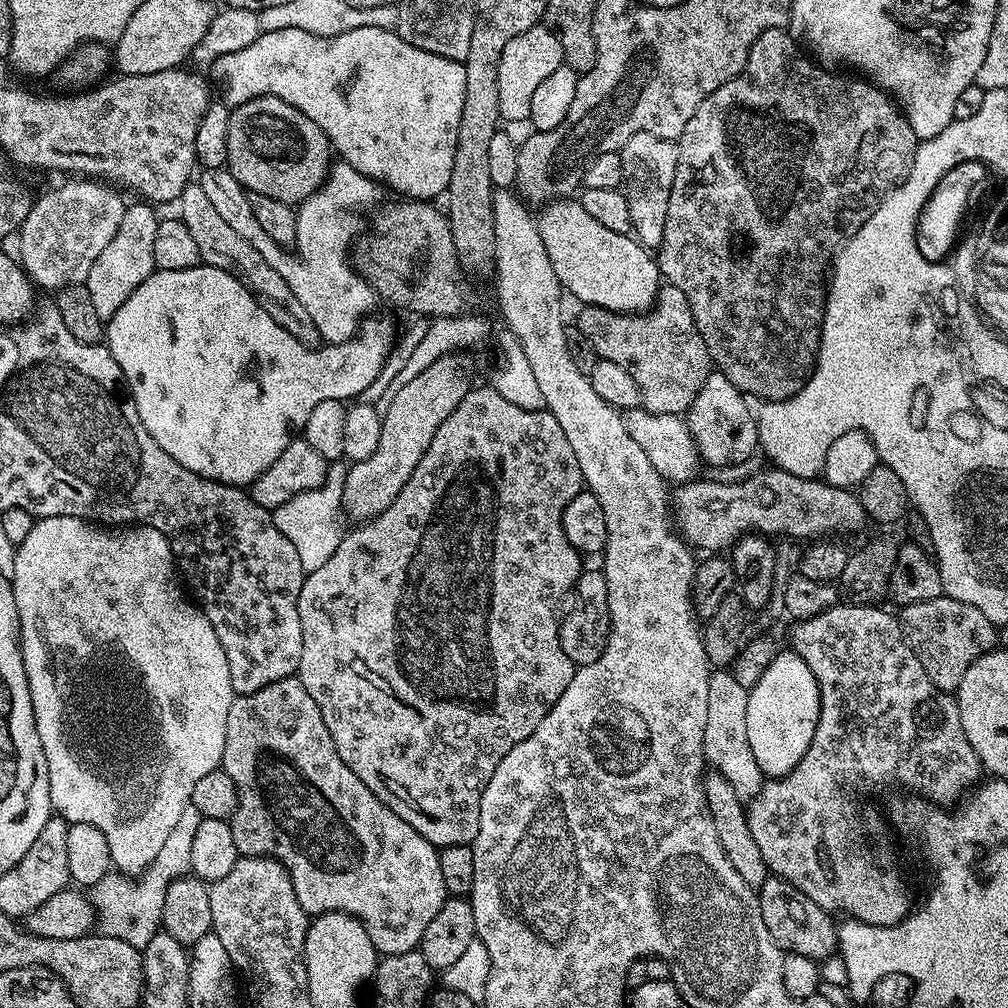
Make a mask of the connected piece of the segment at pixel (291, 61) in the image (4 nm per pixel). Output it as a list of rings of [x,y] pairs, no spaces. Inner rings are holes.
[[[362,26],[358,30],[346,30],[337,36],[319,36],[310,34],[306,30],[274,30],[273,32],[261,32],[260,37],[246,50],[238,50],[234,54],[222,54],[210,65],[210,84],[218,95],[219,103],[228,107],[229,110],[242,106],[248,100],[259,96],[277,96],[282,98],[290,106],[294,106],[310,122],[314,122],[326,134],[329,145],[334,149],[335,155],[343,163],[354,166],[358,174],[366,174],[369,178],[385,189],[393,188],[410,200],[435,201],[435,196],[443,197],[448,190],[450,182],[450,170],[454,170],[454,150],[458,146],[458,122],[462,122],[462,102],[466,102],[466,74],[459,63],[446,62],[440,56],[429,55],[426,50],[412,48],[409,42],[397,37],[392,30],[373,30],[370,26]]]

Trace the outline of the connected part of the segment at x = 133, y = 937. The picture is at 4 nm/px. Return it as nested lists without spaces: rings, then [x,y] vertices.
[[[192,803],[188,804],[186,810],[182,810],[182,815],[178,817],[170,838],[166,838],[162,850],[158,850],[158,858],[154,858],[152,865],[139,873],[138,878],[129,878],[124,874],[109,874],[102,877],[97,884],[91,885],[90,899],[98,917],[99,935],[122,938],[122,942],[130,942],[130,946],[141,950],[154,938],[161,927],[165,887],[190,869],[190,849],[200,819],[202,817],[195,806]]]

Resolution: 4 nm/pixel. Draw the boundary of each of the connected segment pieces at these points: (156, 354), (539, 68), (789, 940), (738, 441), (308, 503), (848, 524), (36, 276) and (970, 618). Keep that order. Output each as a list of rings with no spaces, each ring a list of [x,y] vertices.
[[[201,266],[190,270],[151,272],[146,278],[146,282],[142,282],[142,286],[138,286],[134,290],[134,294],[130,294],[130,298],[126,298],[126,302],[122,302],[122,306],[118,306],[118,310],[112,315],[111,320],[107,321],[106,346],[110,350],[110,354],[114,354],[114,362],[118,362],[118,366],[122,366],[122,374],[124,379],[128,381],[129,393],[138,406],[138,418],[142,418],[142,426],[146,426],[150,438],[154,438],[154,442],[158,442],[158,446],[162,446],[162,450],[166,450],[166,454],[170,454],[170,458],[174,458],[174,462],[186,466],[186,470],[194,470],[194,474],[198,474],[202,478],[210,478],[214,482],[222,482],[223,484],[250,486],[258,478],[258,474],[263,474],[268,467],[274,466],[274,461],[281,456],[282,450],[286,450],[286,446],[290,446],[290,442],[294,439],[292,428],[304,429],[306,418],[310,418],[314,406],[327,400],[352,402],[360,398],[363,391],[374,382],[374,378],[378,377],[378,372],[382,370],[389,349],[394,343],[393,334],[391,336],[392,328],[386,321],[368,318],[361,323],[359,333],[355,338],[341,344],[320,346],[324,348],[312,348],[308,352],[307,346],[291,332],[293,329],[291,327],[288,327],[289,329],[283,328],[271,314],[273,315],[239,278],[231,276],[221,268]]]
[[[543,23],[534,25],[530,30],[518,34],[518,38],[510,38],[506,42],[506,50],[502,50],[502,58],[498,62],[498,110],[501,121],[516,124],[528,120],[530,102],[534,98],[538,86],[554,70],[565,67],[562,54],[562,42],[552,33],[551,28]]]
[[[769,875],[758,885],[758,895],[762,906],[762,922],[766,922],[766,930],[770,930],[770,938],[780,947],[781,953],[802,954],[802,958],[810,958],[824,962],[828,955],[837,951],[837,925],[832,924],[833,917],[818,902],[810,902],[798,886],[790,886],[781,876]]]
[[[718,370],[709,372],[702,390],[698,390],[686,413],[688,429],[705,465],[724,468],[727,464],[740,464],[751,458],[752,451],[757,451],[756,417],[753,409],[748,409],[747,403],[749,401],[744,393],[737,390],[730,378]]]
[[[333,463],[329,467],[323,486],[314,490],[306,490],[302,494],[294,494],[294,498],[290,498],[272,512],[272,521],[278,526],[278,530],[282,530],[282,534],[286,534],[286,538],[290,538],[306,570],[322,566],[322,562],[326,562],[326,558],[330,558],[330,554],[334,554],[334,550],[338,550],[340,545],[342,535],[340,516],[342,520],[345,471],[343,463]]]
[[[775,466],[769,469],[749,480],[732,480],[729,484],[697,478],[679,485],[670,496],[670,512],[679,535],[693,549],[705,548],[705,553],[720,554],[745,534],[785,532],[788,536],[824,538],[832,534],[828,532],[852,532],[866,524],[864,508],[855,491],[835,488],[822,478],[807,480]]]
[[[74,178],[70,184],[60,184],[44,192],[32,201],[26,222],[18,229],[20,236],[19,263],[39,289],[59,290],[87,281],[90,266],[98,262],[98,254],[110,246],[110,238],[122,226],[122,214],[126,207],[112,187],[90,178]]]
[[[942,595],[905,604],[899,611],[898,619],[904,641],[910,650],[914,650],[918,662],[922,662],[922,670],[930,674],[930,682],[934,682],[934,686],[943,692],[955,693],[962,674],[966,674],[969,666],[982,658],[982,654],[997,647],[997,625],[992,624],[990,618],[978,610],[978,606],[970,606],[970,602],[958,602],[958,598]]]

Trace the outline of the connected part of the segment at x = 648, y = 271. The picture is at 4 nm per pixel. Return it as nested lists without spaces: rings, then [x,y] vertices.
[[[565,198],[559,202],[548,202],[538,212],[538,223],[542,234],[542,246],[546,246],[546,254],[550,254],[550,262],[554,266],[554,274],[558,278],[561,289],[568,292],[581,305],[590,308],[605,308],[611,312],[630,312],[643,314],[656,303],[656,294],[662,287],[662,277],[657,257],[645,248],[639,240],[629,233],[618,230],[606,230],[591,214],[580,205],[579,199]]]

